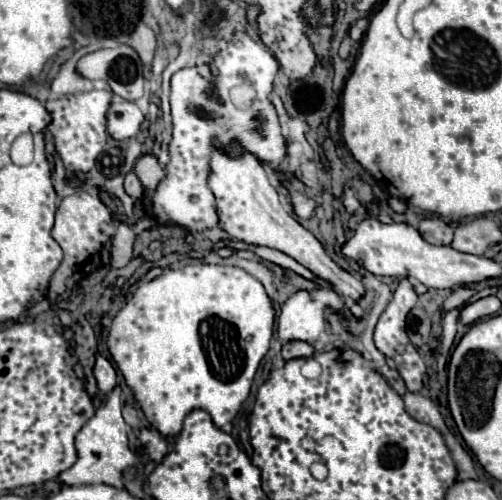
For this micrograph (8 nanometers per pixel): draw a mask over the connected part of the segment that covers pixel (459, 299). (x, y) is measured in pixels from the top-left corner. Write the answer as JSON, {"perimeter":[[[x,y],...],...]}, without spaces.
{"perimeter":[[[458,288],[458,290],[454,290],[446,300],[444,300],[444,304],[442,304],[442,316],[446,314],[446,312],[450,312],[450,310],[454,310],[456,306],[462,306],[462,304],[466,304],[472,296],[474,296],[474,292],[476,290],[472,290],[472,288]]]}

